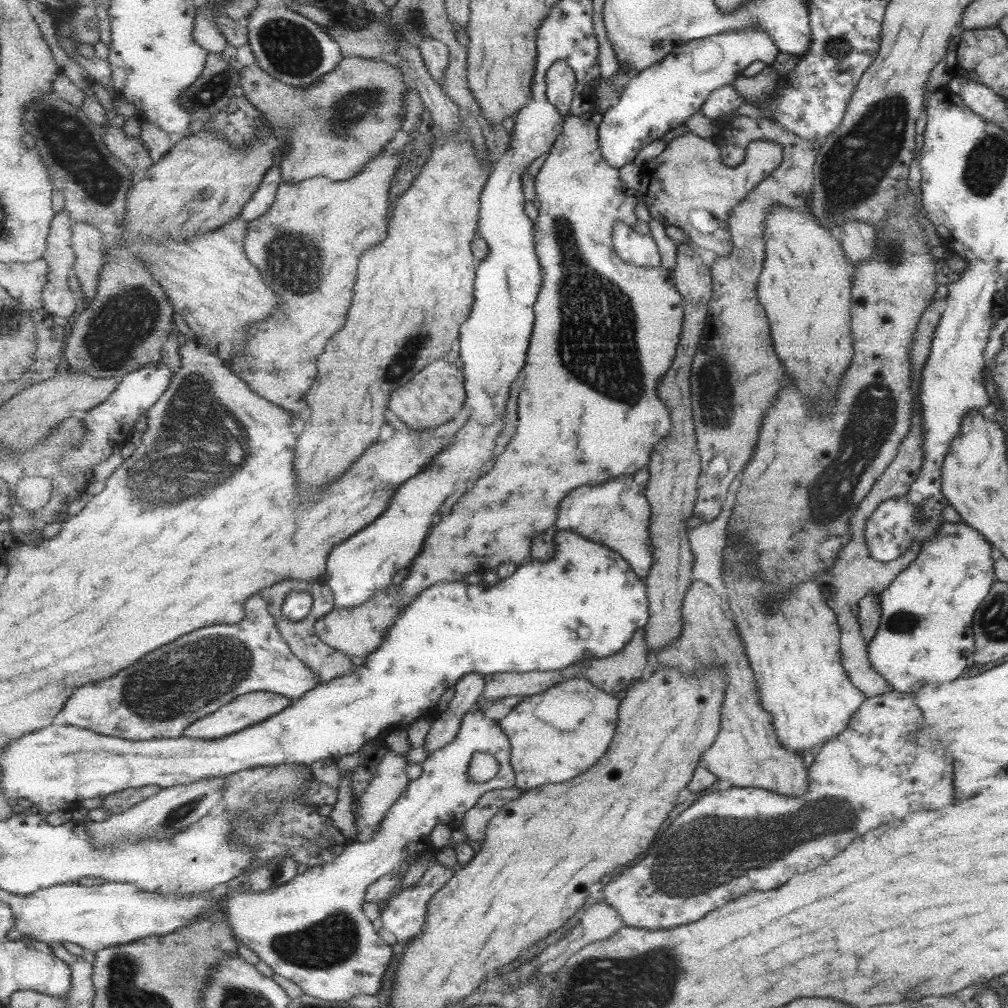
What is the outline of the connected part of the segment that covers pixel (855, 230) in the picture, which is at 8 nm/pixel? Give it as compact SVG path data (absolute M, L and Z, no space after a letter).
M846 220L838 226L838 232L837 239L850 266L874 256L876 241L874 227L858 220Z

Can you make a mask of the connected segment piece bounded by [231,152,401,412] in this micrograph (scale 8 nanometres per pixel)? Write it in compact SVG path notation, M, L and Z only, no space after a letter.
M380 154L365 170L353 176L353 180L334 181L327 177L315 177L293 183L281 183L277 201L265 215L250 222L244 248L250 261L263 272L263 280L285 300L287 308L279 308L269 320L252 324L248 330L246 348L232 358L233 371L259 396L286 410L305 410L305 396L283 394L307 394L317 378L317 356L323 354L329 338L343 330L349 308L354 303L357 282L357 266L361 256L381 244L388 237L390 227L389 190L397 174L401 158L397 154Z

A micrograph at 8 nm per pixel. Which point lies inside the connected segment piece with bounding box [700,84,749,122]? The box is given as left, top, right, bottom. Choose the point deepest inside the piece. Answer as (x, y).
(721, 103)

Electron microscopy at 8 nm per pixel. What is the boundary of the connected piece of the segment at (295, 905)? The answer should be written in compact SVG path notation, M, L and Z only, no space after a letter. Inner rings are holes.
M476 709L467 713L455 740L433 751L422 762L423 774L418 779L410 779L405 794L388 812L373 840L352 841L337 855L334 862L308 867L304 873L278 888L265 892L237 888L233 892L227 892L227 898L223 902L225 915L229 917L230 927L234 929L237 941L246 945L277 974L294 982L309 996L331 1002L345 1002L359 994L377 994L383 986L383 976L389 968L389 962L393 960L393 948L380 936L378 929L373 928L372 920L365 913L367 890L383 876L393 875L398 868L402 868L402 864L410 856L422 855L428 850L433 829L438 824L460 826L466 813L486 792L515 787L516 772L511 764L511 757L510 737L502 729L499 720L486 718L483 712ZM478 753L493 755L500 762L500 771L489 782L473 780L470 777L470 764Z

